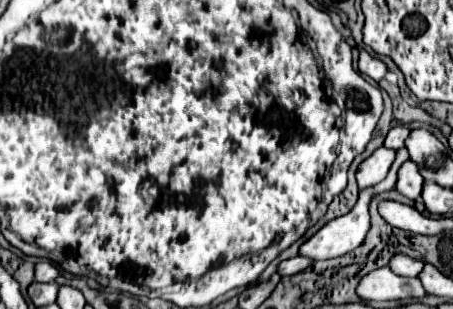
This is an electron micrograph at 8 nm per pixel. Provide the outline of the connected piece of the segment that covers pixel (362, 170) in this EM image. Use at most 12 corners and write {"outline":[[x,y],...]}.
{"outline":[[376,149],[356,171],[358,187],[384,181],[396,153]]}

